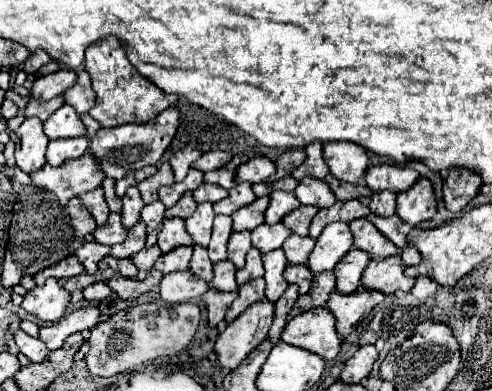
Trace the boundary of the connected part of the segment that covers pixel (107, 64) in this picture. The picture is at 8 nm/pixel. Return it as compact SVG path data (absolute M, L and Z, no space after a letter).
M105 37L97 43L93 43L85 53L85 69L91 75L91 87L97 93L95 107L89 111L89 115L95 121L99 121L101 127L117 127L117 125L125 125L125 123L147 123L155 115L159 115L163 109L173 107L179 101L177 95L167 95L155 83L147 83L147 79L129 63L129 59L125 55L125 47L121 45L121 41L117 37Z

